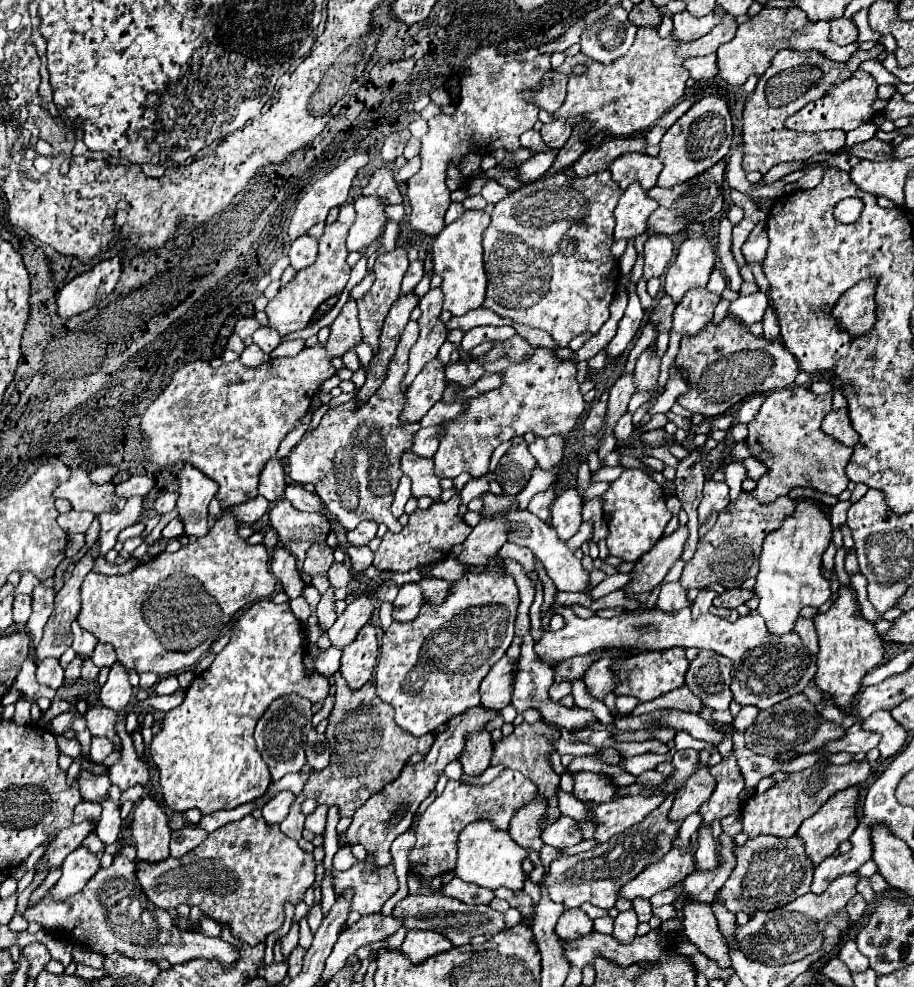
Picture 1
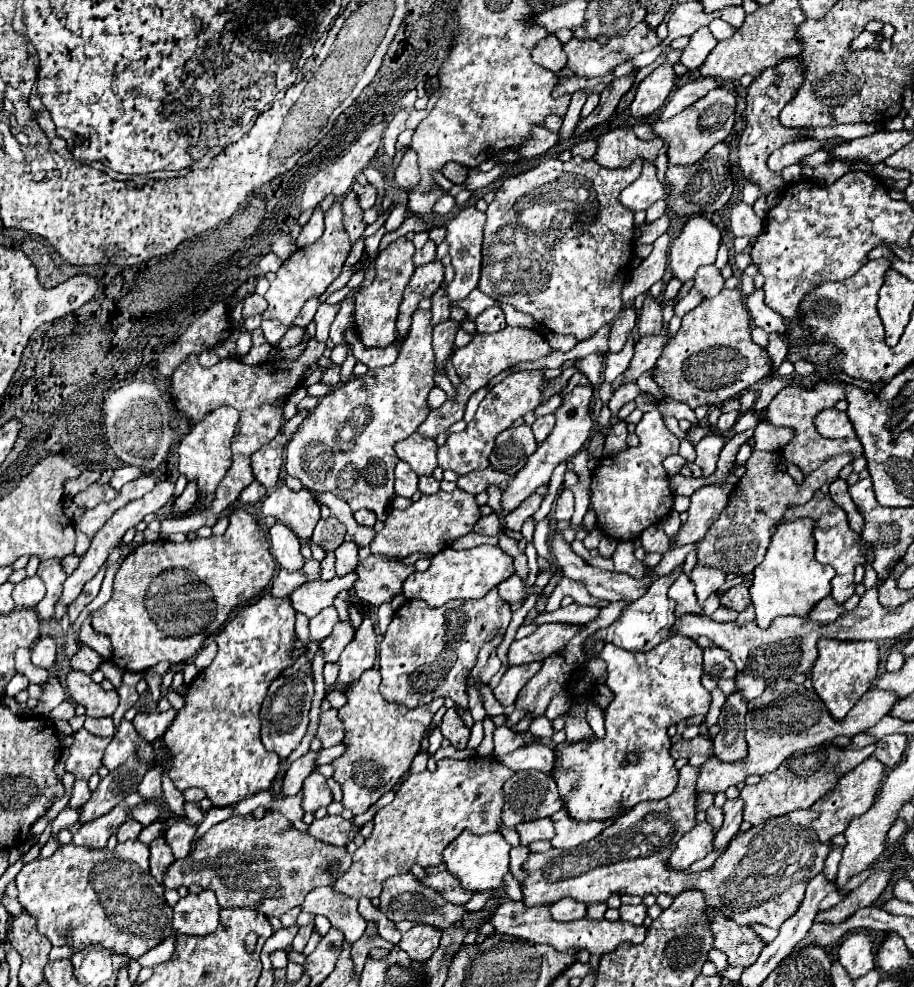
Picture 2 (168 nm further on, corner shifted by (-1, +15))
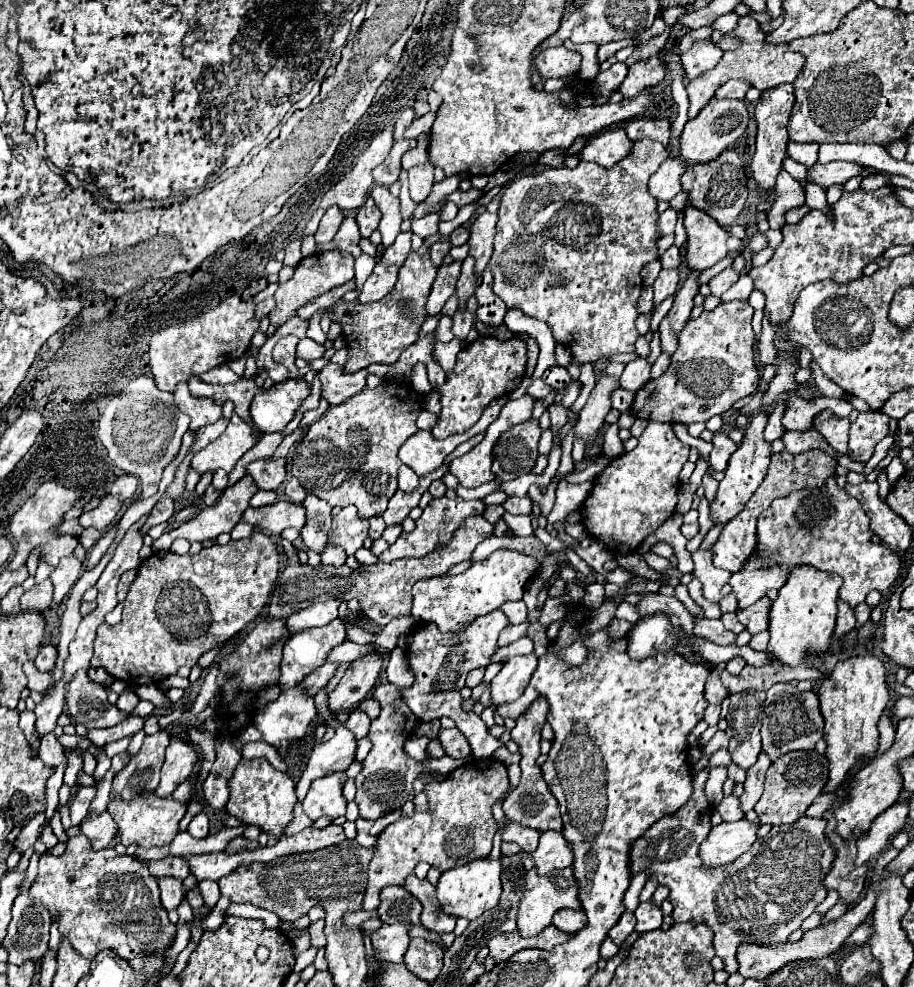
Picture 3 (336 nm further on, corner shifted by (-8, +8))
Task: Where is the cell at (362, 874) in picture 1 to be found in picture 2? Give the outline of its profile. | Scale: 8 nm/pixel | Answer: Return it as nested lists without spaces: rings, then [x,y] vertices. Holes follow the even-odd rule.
[[[470,756],[464,760],[444,758],[436,762],[434,772],[410,774],[396,792],[396,798],[376,814],[370,836],[354,852],[352,868],[332,888],[350,898],[378,898],[386,878],[410,872],[412,864],[420,864],[422,868],[440,864],[444,848],[460,832],[470,830],[476,836],[494,832],[502,822],[502,784],[512,774],[510,768],[490,756]]]

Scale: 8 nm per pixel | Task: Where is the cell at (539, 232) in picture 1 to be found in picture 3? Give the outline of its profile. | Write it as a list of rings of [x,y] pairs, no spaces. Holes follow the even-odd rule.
[[[641,139],[635,141],[633,151],[627,159],[619,161],[615,167],[611,169],[603,169],[595,163],[587,163],[581,161],[575,169],[569,167],[561,167],[561,169],[547,169],[543,173],[537,175],[527,175],[527,177],[519,177],[515,179],[503,193],[501,197],[501,207],[499,207],[499,221],[497,221],[497,235],[495,235],[495,251],[493,257],[489,261],[491,267],[491,275],[493,275],[493,293],[497,297],[501,297],[505,301],[505,305],[509,309],[521,309],[525,315],[535,317],[539,321],[545,321],[551,327],[551,333],[555,337],[555,341],[563,343],[567,349],[571,349],[573,357],[583,363],[583,361],[595,361],[603,355],[619,355],[619,353],[631,353],[635,347],[635,341],[639,337],[639,331],[635,329],[635,319],[637,319],[637,297],[643,289],[641,285],[641,267],[655,261],[657,259],[657,249],[655,243],[661,237],[661,233],[657,231],[657,201],[649,195],[647,191],[647,181],[653,175],[655,169],[659,169],[659,165],[667,159],[667,149],[659,143],[659,141],[651,141],[651,139]]]

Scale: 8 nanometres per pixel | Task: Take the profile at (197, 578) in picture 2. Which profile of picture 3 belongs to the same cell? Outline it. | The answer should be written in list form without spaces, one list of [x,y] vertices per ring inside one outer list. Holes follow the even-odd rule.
[[[253,531],[251,537],[229,541],[227,545],[211,545],[197,555],[177,555],[171,551],[155,551],[149,555],[137,571],[137,579],[131,583],[123,601],[123,619],[117,625],[99,625],[93,643],[91,667],[103,667],[113,677],[125,681],[129,687],[151,685],[177,673],[179,667],[195,667],[197,659],[209,649],[227,643],[241,629],[253,623],[263,611],[273,583],[279,575],[279,555],[273,541],[261,531]]]

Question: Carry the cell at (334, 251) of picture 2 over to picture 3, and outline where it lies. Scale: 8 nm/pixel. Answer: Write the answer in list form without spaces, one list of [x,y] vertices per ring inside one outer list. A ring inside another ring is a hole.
[[[325,251],[325,253],[315,253],[309,255],[305,259],[299,261],[299,265],[295,267],[293,277],[287,283],[279,283],[279,289],[275,291],[275,301],[277,307],[271,311],[269,321],[275,327],[281,327],[285,321],[297,317],[299,307],[307,305],[309,301],[317,299],[319,295],[331,291],[337,285],[347,283],[349,279],[353,279],[353,257],[347,255],[339,255],[339,251]]]

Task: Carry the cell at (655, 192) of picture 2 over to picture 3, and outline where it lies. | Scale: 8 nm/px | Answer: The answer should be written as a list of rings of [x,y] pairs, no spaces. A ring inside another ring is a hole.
[[[683,159],[663,161],[661,167],[649,179],[649,193],[657,201],[671,201],[681,191],[679,177],[685,171],[685,167],[687,163],[683,163]]]

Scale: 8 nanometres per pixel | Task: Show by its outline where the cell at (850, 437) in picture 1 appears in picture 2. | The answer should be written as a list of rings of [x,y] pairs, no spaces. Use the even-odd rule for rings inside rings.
[[[836,408],[830,410],[822,410],[816,418],[814,418],[816,430],[824,436],[824,438],[856,438],[852,422],[848,420],[846,412],[840,412]]]

